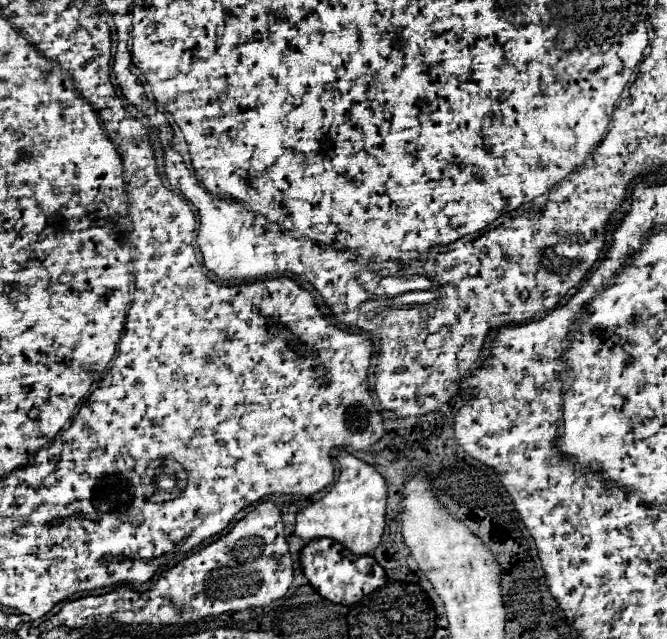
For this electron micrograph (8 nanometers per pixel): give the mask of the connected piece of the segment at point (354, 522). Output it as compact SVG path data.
M340 451L336 457L340 465L338 481L332 489L318 501L304 507L296 517L296 537L304 541L314 539L334 539L356 555L366 555L378 547L384 533L384 509L386 509L386 481L384 477L366 461Z

